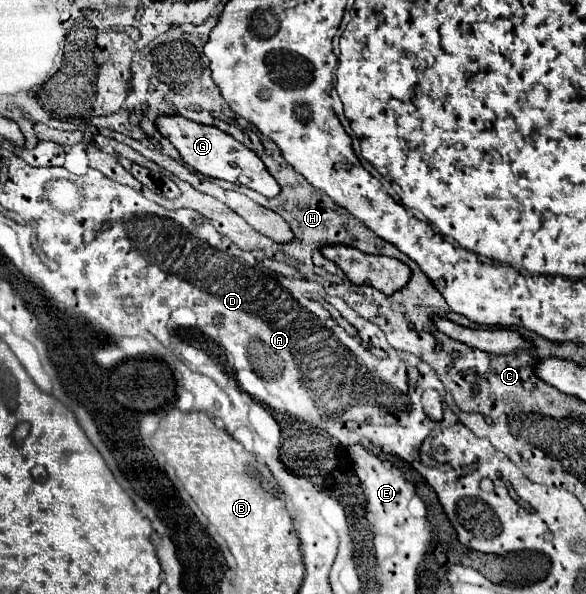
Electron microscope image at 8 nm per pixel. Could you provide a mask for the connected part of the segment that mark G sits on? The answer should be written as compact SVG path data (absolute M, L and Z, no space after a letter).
M162 116L156 120L156 126L162 132L162 136L166 136L174 144L174 148L180 152L186 166L190 166L192 170L196 170L204 176L222 178L226 182L248 186L248 188L252 188L268 198L274 198L276 194L280 194L278 182L266 170L262 160L252 150L248 150L242 142L234 140L232 136L222 132L220 128L198 124L198 122L186 120L184 116Z

